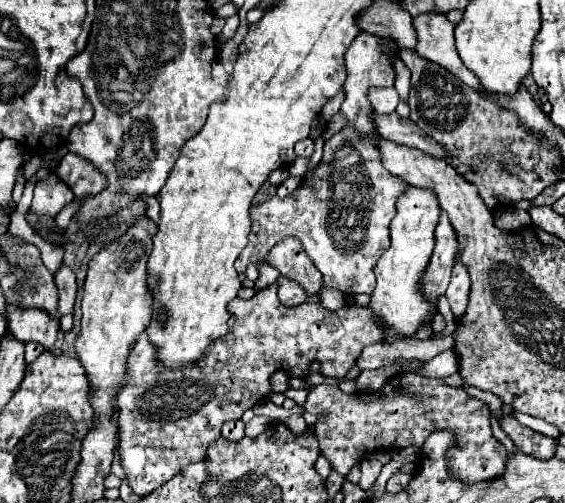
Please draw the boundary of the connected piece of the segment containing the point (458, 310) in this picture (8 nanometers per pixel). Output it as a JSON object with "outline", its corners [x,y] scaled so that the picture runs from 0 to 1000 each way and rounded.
{"outline":[[[816,495],[809,499],[805,509],[805,525],[800,533],[800,547],[788,581],[795,604],[798,604],[798,616],[805,624],[805,632],[819,628],[819,620],[827,616],[827,596],[830,596],[830,583],[834,571],[834,557],[827,533],[819,529],[816,521]]]}

